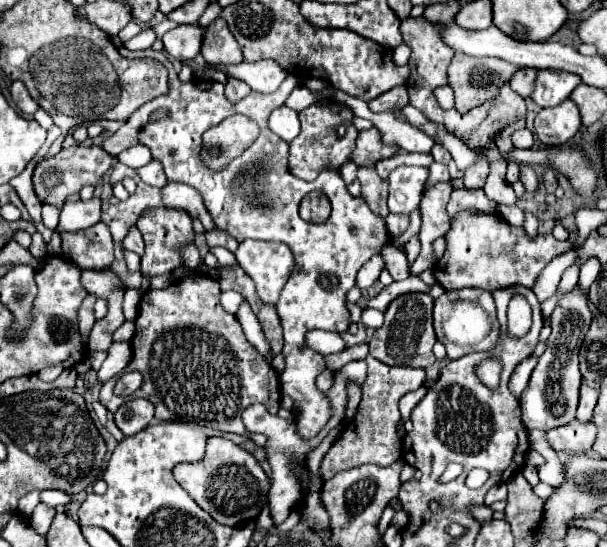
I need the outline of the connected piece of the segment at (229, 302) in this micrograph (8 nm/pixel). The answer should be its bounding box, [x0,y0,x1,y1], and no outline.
[220,291,245,314]

